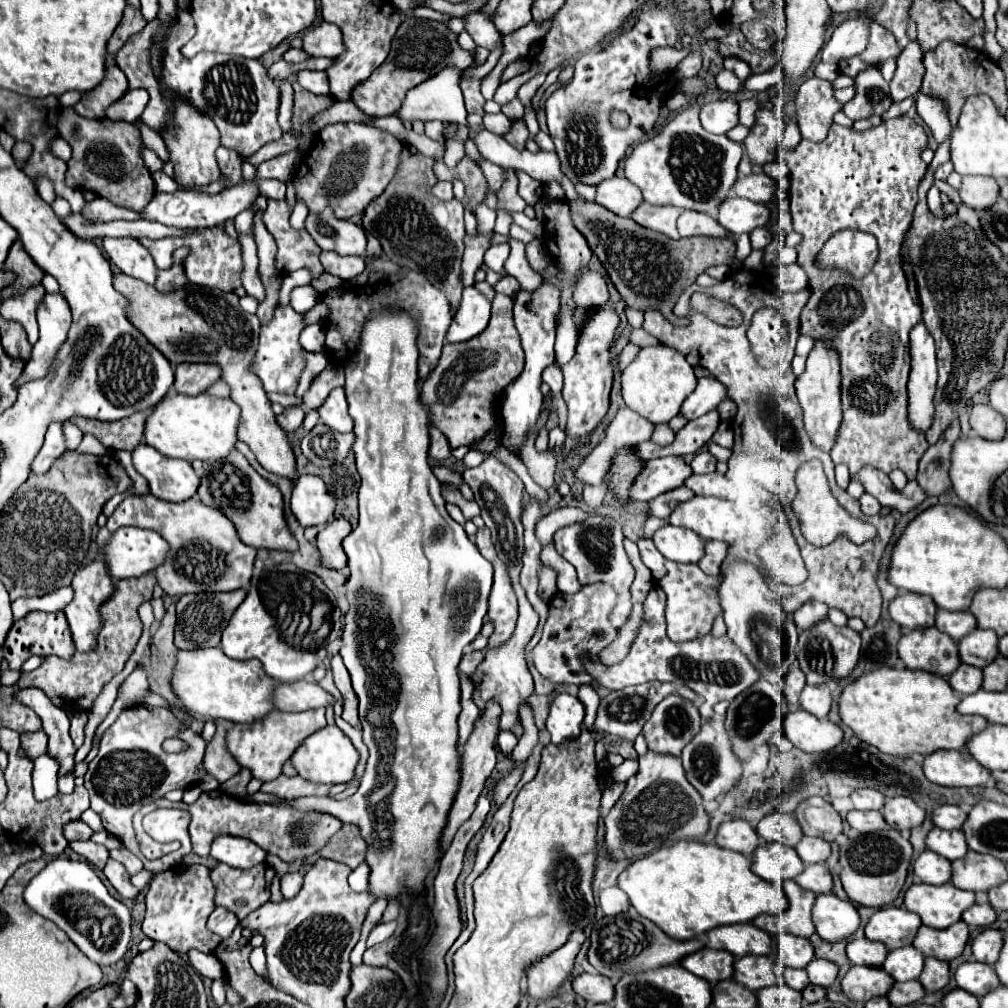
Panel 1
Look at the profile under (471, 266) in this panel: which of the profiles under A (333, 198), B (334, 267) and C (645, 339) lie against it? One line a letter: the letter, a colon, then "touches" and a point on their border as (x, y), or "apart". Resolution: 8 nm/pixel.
A: apart
B: apart
C: apart

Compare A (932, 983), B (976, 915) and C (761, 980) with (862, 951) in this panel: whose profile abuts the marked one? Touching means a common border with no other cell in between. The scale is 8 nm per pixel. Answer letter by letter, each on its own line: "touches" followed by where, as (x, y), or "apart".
A: apart
B: apart
C: apart

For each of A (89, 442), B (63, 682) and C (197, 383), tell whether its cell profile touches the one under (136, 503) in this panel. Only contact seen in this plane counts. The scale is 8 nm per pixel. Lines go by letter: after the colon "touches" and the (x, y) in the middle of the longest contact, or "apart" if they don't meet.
A: apart
B: touches (155, 577)
C: apart

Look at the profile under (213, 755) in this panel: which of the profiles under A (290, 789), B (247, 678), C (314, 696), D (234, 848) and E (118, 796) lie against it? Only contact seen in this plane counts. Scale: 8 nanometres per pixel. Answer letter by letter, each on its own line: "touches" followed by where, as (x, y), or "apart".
A: apart
B: touches (222, 720)
C: apart
D: apart
E: touches (203, 764)

